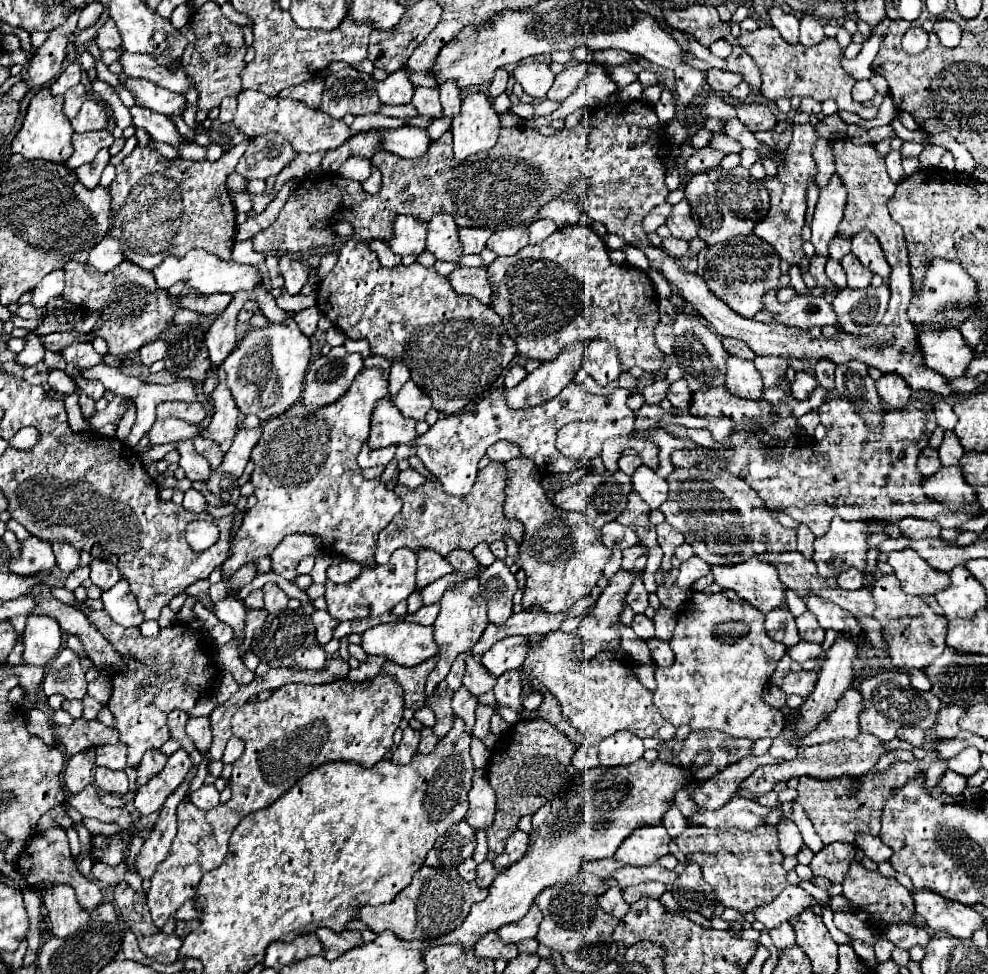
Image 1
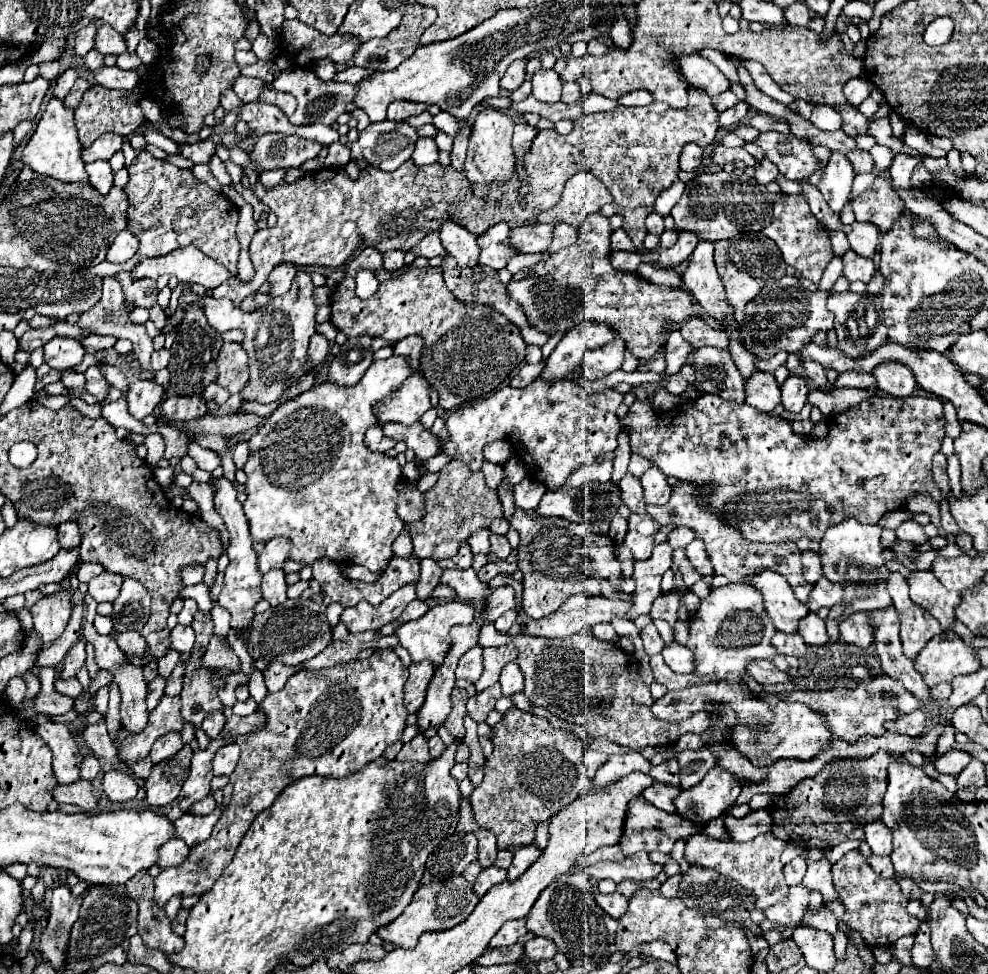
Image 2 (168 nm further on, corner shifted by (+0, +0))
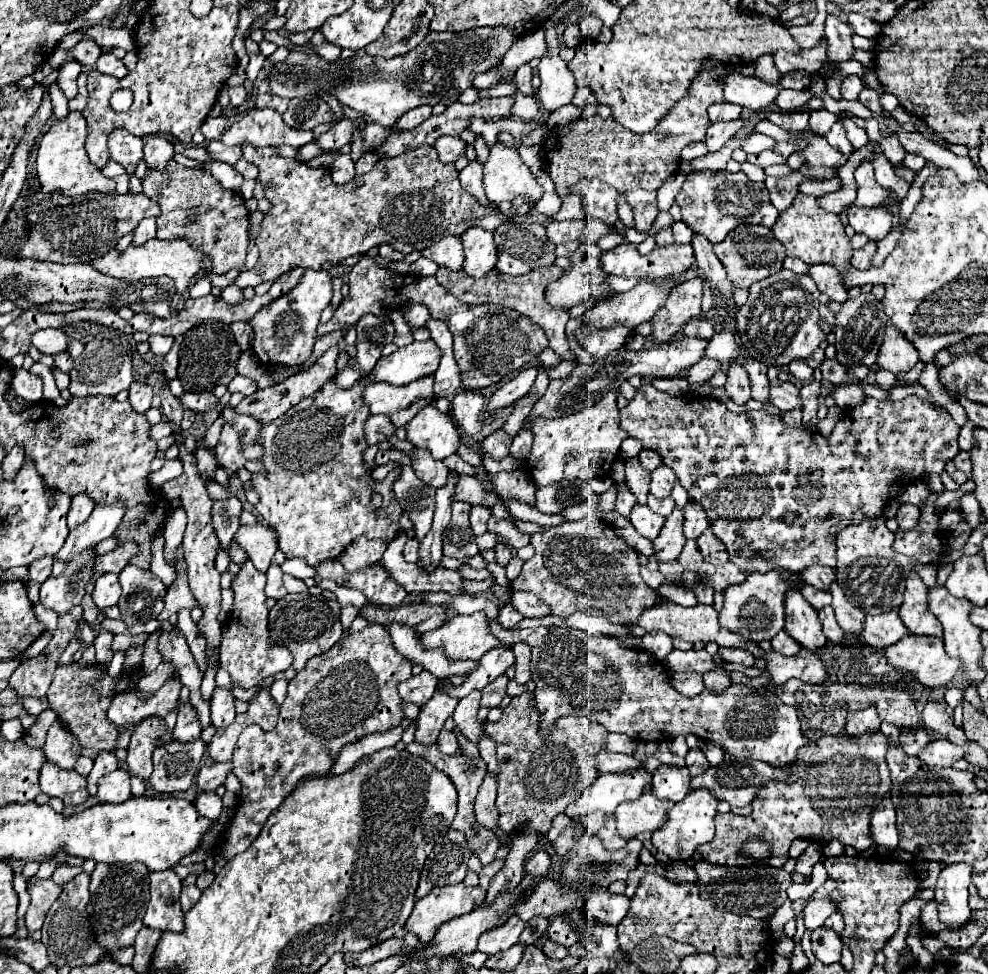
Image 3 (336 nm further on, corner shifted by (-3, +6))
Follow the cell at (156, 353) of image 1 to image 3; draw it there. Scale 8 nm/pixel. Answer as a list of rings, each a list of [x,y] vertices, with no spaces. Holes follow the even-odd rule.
[[[173,346],[165,356],[163,356],[163,370],[167,374],[167,378],[175,378],[177,376],[177,362],[179,362],[179,348]]]

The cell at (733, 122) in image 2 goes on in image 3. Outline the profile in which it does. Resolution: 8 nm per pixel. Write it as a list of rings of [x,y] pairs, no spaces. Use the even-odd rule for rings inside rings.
[[[737,118],[737,120],[719,120],[719,122],[713,122],[709,128],[707,128],[707,138],[705,138],[705,144],[709,148],[709,152],[717,152],[725,146],[725,142],[737,132],[743,128],[743,118]]]

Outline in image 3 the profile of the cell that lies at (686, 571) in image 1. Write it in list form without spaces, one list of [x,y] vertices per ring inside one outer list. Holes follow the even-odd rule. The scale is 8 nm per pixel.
[[[707,528],[699,538],[697,538],[697,546],[703,554],[703,558],[711,564],[719,564],[719,562],[727,562],[727,552],[725,552],[725,546],[723,542],[713,534],[711,528]]]

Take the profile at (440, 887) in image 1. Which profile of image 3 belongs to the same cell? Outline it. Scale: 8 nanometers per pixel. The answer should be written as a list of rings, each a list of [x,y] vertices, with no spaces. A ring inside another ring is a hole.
[[[447,884],[433,888],[427,896],[415,902],[415,908],[405,922],[405,930],[413,932],[419,942],[429,942],[439,924],[449,922],[457,916],[469,914],[485,902],[485,892],[481,886]]]

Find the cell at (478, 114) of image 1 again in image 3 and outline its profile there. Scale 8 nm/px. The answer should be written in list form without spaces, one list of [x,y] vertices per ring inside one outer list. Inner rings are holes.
[[[501,140],[489,148],[483,164],[483,186],[489,202],[513,202],[517,196],[527,196],[529,202],[541,198],[543,188],[523,164],[517,148],[505,146]]]

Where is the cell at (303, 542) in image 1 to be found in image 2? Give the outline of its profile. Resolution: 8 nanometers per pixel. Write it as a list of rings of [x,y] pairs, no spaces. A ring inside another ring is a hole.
[[[272,538],[270,542],[266,542],[264,550],[258,556],[258,570],[266,574],[268,570],[282,568],[282,564],[288,560],[288,550],[290,550],[290,540]]]

